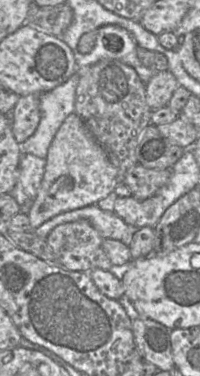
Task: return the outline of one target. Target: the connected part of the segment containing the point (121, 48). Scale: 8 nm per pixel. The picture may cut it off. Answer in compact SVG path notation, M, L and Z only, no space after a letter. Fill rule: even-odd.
M122 17L122 20L134 24L127 29L103 29L96 32L96 43L88 53L75 52L74 58L77 67L88 67L100 60L113 59L131 66L144 84L157 73L147 68L138 57L138 49L164 53L172 52L163 47L158 36L146 30L139 21Z

